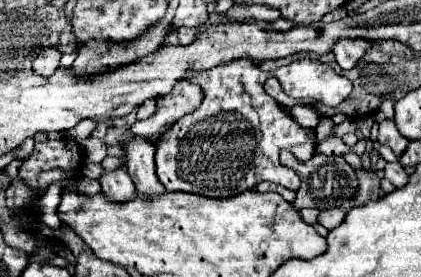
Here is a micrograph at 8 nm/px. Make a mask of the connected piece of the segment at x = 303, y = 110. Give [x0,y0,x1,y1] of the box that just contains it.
[291,106,319,128]

